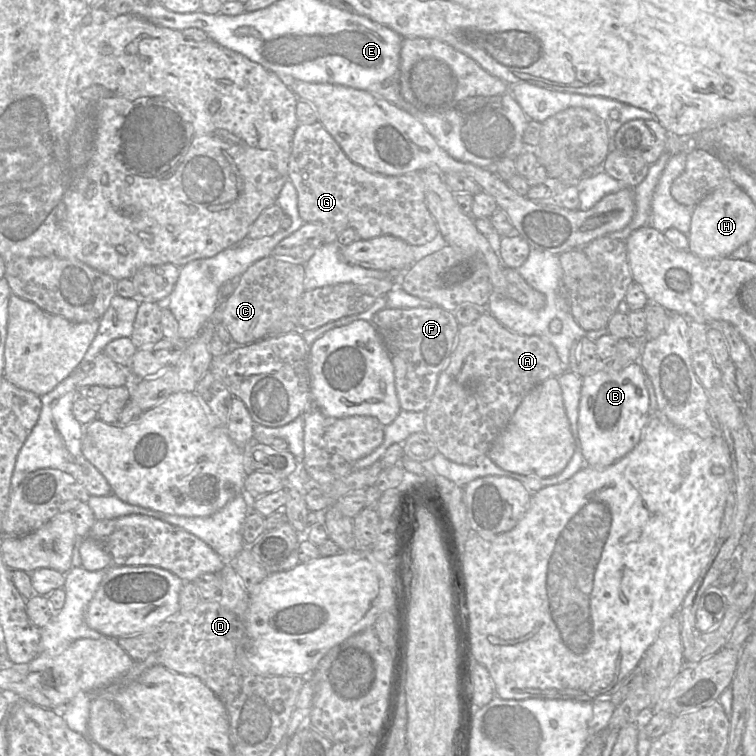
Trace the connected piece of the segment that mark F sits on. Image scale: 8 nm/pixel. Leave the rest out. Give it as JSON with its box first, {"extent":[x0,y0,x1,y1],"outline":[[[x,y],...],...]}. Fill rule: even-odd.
{"extent":[372,307,459,412],"outline":[[[441,307],[388,309],[378,311],[372,323],[394,366],[396,394],[401,410],[425,412],[440,373],[447,367],[459,333],[454,313]]]}

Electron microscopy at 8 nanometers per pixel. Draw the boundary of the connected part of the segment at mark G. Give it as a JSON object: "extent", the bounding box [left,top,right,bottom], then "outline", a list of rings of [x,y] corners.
{"extent":[288,121,439,246],"outline":[[[319,121],[297,126],[292,140],[288,180],[297,191],[297,206],[301,219],[305,223],[320,223],[323,226],[323,243],[335,242],[339,234],[348,228],[353,228],[362,240],[392,235],[412,246],[424,246],[433,242],[439,235],[437,224],[426,204],[424,184],[419,172],[386,176],[366,170],[345,155]]]}

